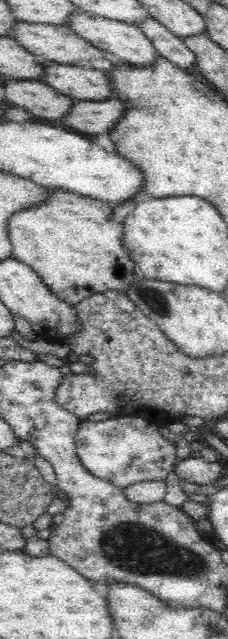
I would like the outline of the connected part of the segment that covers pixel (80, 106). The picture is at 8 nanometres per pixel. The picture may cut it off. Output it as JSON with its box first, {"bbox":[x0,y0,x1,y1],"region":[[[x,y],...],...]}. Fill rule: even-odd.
{"bbox":[61,97,123,137],"region":[[[116,97],[105,101],[77,100],[61,118],[70,131],[94,137],[108,133],[123,113],[123,102]]]}

